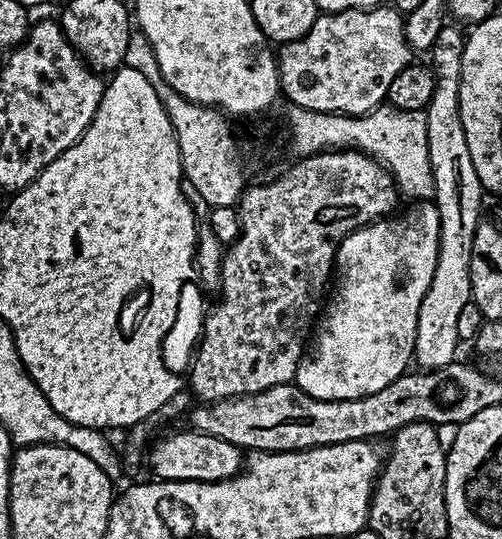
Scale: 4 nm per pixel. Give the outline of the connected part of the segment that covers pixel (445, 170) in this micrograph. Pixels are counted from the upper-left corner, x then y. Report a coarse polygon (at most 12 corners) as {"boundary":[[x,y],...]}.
{"boundary":[[466,31],[431,49],[424,115],[441,217],[413,345],[422,371],[458,357],[483,187],[459,112]]}

